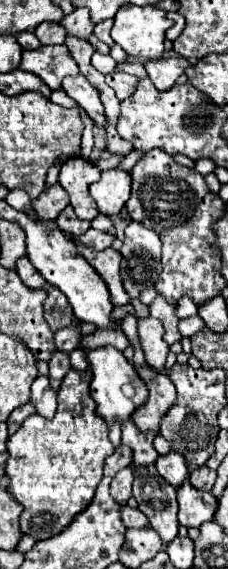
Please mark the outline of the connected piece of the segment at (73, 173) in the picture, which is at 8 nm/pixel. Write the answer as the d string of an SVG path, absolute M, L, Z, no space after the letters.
M70 158L68 162L62 164L60 186L68 192L70 204L74 206L76 216L80 220L92 222L100 214L96 202L88 194L88 186L92 182L98 182L98 178L100 178L100 170L84 158Z

